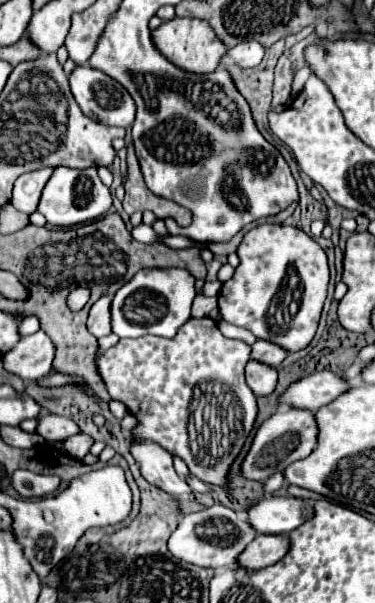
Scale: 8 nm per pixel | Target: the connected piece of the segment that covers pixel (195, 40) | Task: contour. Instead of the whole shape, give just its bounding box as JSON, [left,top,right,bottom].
[153,18,227,74]

